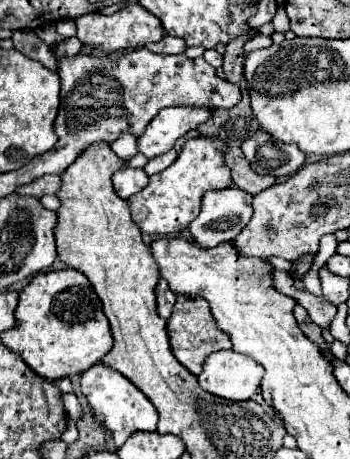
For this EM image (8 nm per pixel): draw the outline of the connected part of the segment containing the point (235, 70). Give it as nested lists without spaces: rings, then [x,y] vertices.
[[[253,28],[253,34],[251,36],[241,36],[241,38],[233,40],[227,46],[225,56],[223,56],[223,74],[225,74],[225,80],[229,80],[233,84],[241,84],[243,82],[243,60],[245,60],[243,44],[247,40],[251,40],[255,34],[257,34],[257,30]]]

